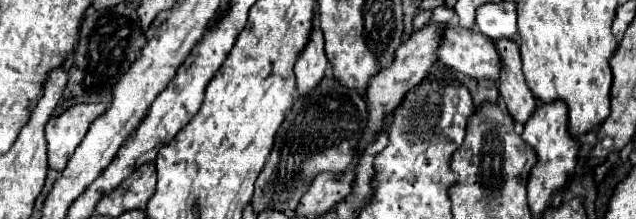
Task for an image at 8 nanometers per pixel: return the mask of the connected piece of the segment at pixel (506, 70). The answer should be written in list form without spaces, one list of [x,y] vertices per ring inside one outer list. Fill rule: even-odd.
[[[500,39],[496,43],[498,53],[502,57],[502,71],[500,71],[500,95],[512,119],[516,123],[526,123],[536,109],[536,99],[528,89],[524,75],[522,75],[522,59],[520,49],[512,39]]]

